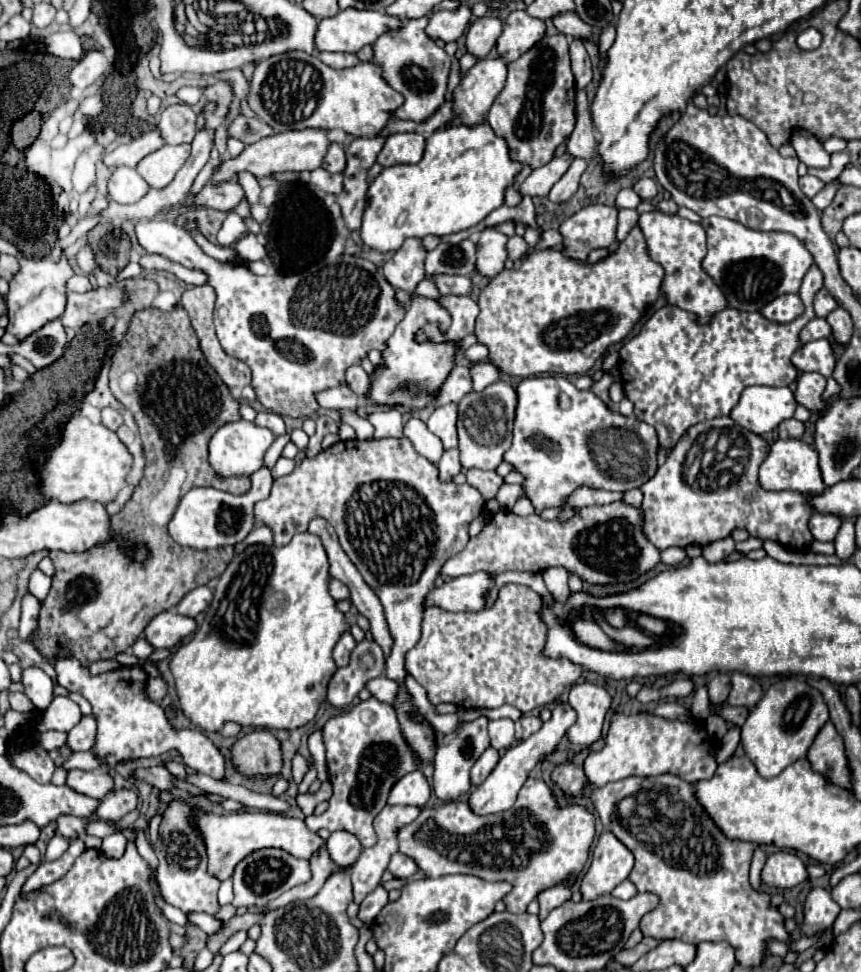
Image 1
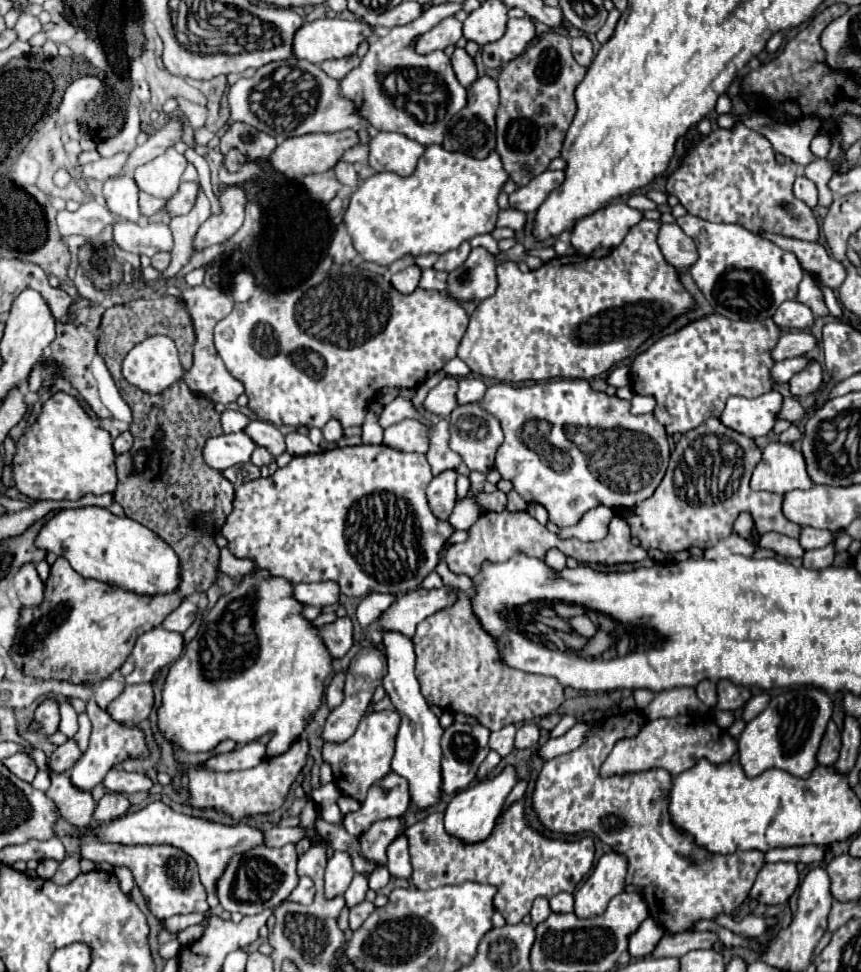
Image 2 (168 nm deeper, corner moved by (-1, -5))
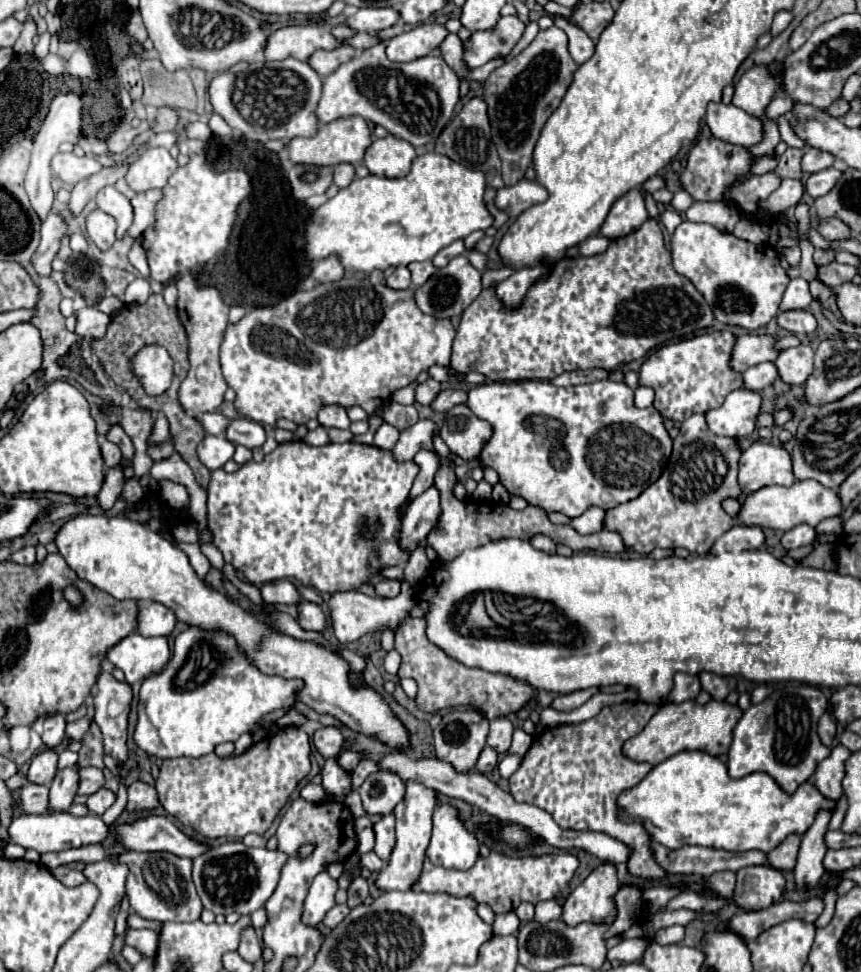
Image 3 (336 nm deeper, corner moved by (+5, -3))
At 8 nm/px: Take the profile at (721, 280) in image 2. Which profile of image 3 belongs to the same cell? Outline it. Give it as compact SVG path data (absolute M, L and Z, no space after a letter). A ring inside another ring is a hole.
M689 220L681 222L671 234L673 268L693 282L721 324L741 326L745 330L765 326L779 312L779 302L789 278L779 260L769 258L773 252L775 250L769 246L757 246L747 240L739 240L729 232L717 230L711 224Z

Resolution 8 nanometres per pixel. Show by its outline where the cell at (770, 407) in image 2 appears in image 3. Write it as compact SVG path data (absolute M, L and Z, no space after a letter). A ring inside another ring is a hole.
M739 388L733 390L721 408L705 412L707 426L717 436L743 438L755 430L757 414L761 408L761 396L757 392Z

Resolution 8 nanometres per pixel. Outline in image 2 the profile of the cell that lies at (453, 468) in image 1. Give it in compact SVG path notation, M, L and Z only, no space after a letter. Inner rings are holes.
M445 470L443 474L437 474L427 488L429 506L433 514L441 520L447 520L455 506L455 500L457 500L455 480L457 480L457 470Z

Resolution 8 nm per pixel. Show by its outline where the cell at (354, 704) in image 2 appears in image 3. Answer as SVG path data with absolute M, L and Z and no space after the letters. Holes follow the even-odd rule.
M321 728L315 732L313 736L313 742L315 742L315 748L321 752L323 758L335 758L341 750L341 744L343 744L343 736L341 736L341 730L339 728Z

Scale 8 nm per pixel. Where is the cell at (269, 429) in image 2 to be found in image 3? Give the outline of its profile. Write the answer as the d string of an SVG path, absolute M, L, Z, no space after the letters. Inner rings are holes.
M235 418L229 422L225 438L233 444L241 444L247 448L261 448L265 442L265 430L259 422L253 422L249 418Z

